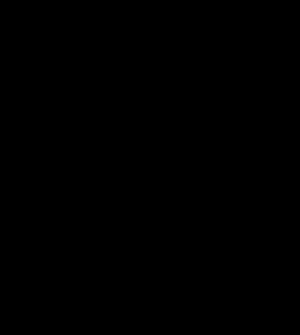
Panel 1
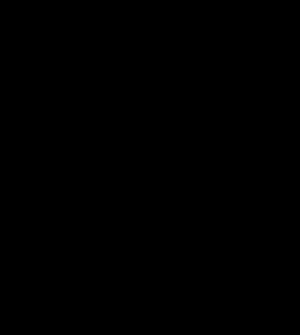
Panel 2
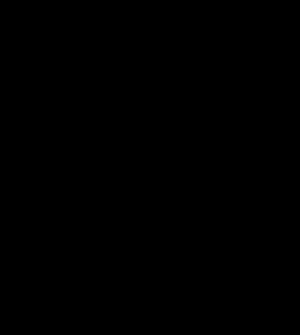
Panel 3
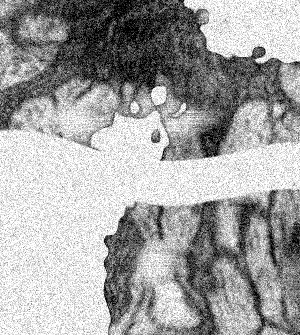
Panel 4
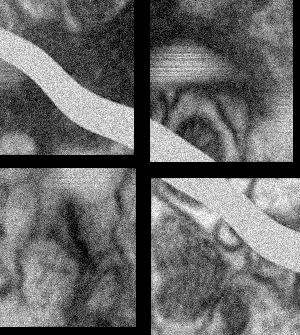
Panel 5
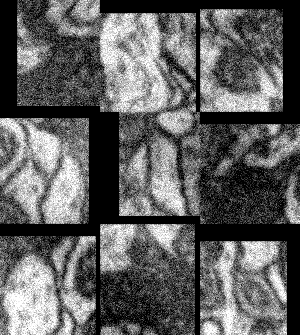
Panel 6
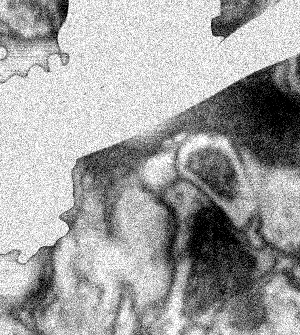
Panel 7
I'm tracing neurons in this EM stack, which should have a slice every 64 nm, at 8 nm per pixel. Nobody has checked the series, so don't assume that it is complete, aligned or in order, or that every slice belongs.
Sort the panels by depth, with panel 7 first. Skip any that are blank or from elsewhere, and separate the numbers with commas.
7, 6, 5, 4

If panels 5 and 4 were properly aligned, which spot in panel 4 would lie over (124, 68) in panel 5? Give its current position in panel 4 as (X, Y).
(172, 52)

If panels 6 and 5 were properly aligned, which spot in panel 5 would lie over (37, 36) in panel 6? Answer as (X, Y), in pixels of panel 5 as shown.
(269, 8)

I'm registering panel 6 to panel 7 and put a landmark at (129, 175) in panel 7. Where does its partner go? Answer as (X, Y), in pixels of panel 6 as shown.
(70, 159)

